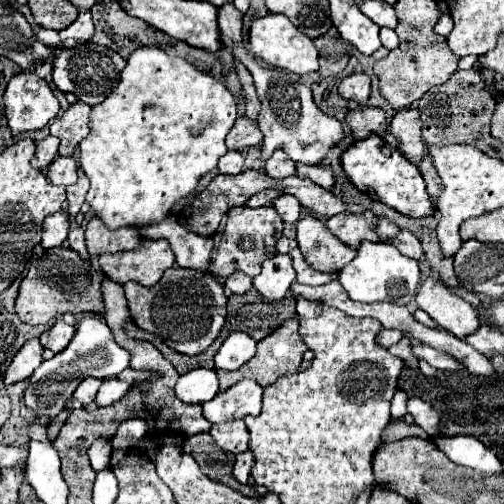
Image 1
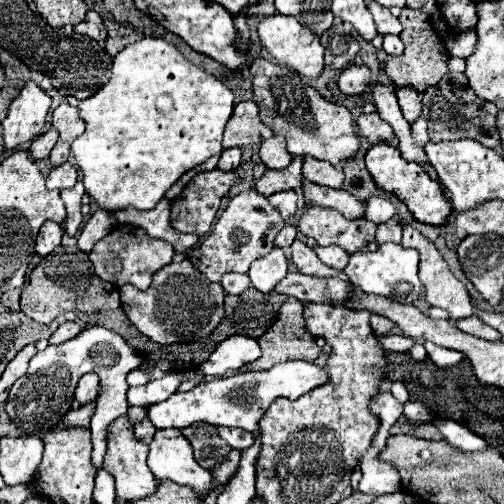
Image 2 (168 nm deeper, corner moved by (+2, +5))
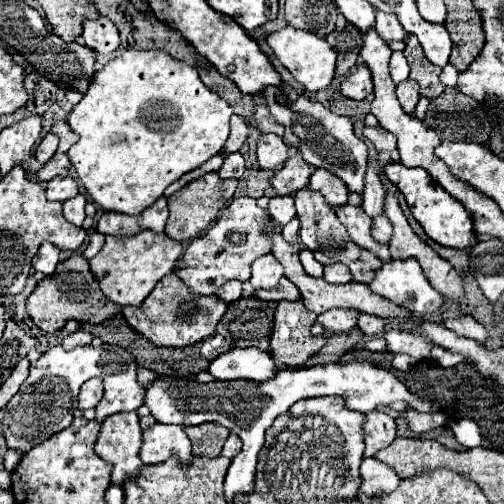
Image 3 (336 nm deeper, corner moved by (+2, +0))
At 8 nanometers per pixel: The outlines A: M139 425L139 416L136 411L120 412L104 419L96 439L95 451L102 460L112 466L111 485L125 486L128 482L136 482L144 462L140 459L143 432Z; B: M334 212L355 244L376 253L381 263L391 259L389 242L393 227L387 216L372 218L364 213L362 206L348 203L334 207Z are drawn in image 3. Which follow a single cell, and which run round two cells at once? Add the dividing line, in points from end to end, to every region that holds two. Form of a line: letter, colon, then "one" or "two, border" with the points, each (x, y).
A: one
B: two, border (373, 218), (370, 225), (371, 236), (381, 244), (385, 243), (388, 245)

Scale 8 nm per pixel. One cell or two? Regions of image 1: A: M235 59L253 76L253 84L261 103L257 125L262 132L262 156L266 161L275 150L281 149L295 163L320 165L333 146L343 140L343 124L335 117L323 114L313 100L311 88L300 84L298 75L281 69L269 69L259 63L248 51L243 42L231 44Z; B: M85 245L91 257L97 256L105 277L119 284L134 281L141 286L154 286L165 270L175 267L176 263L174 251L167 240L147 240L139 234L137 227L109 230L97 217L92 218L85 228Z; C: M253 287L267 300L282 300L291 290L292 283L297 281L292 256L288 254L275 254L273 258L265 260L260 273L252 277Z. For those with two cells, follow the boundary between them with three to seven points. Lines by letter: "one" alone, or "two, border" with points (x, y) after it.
A: one
B: two, border (143, 238), (139, 246), (134, 249), (100, 253), (97, 256)
C: one

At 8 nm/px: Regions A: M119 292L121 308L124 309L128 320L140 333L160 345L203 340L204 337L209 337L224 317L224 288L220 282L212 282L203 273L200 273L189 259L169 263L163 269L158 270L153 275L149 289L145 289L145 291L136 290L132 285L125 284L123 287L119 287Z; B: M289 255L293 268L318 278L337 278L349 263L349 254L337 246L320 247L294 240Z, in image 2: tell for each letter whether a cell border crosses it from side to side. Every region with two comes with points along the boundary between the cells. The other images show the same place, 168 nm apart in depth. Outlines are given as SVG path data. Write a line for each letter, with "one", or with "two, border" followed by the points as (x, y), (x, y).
A: one
B: two, border (313, 245), (315, 254), (323, 262), (341, 273)

